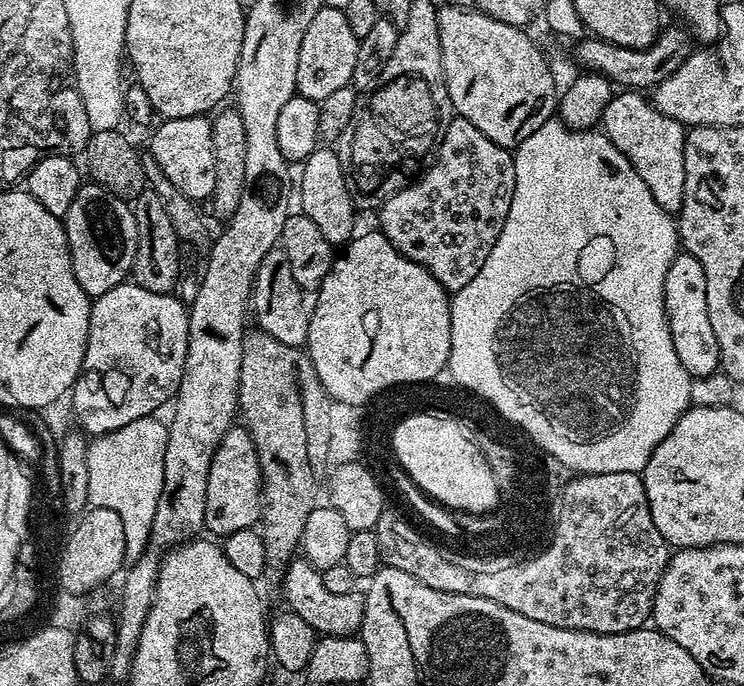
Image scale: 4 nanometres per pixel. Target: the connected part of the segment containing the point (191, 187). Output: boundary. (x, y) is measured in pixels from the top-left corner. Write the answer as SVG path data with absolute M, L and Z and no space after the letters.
M207 115L164 120L152 136L150 155L162 172L186 198L195 202L211 201L214 190L214 150L212 149L212 121Z

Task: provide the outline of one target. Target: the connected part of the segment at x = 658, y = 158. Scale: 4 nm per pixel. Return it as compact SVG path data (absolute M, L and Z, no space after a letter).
M620 90L604 107L602 131L614 146L618 146L618 150L622 150L622 154L626 154L638 178L650 186L654 202L658 202L662 210L679 213L686 186L685 125L674 118L666 118L666 114L662 114L647 95L636 90Z

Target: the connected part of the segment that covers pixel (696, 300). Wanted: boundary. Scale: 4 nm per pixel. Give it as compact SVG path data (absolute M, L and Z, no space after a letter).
M681 251L674 262L670 262L670 270L666 270L664 309L674 338L674 350L678 350L678 362L682 362L689 376L708 376L717 371L720 347L718 338L714 338L714 326L710 326L710 310L706 310L706 274L702 262L686 251Z

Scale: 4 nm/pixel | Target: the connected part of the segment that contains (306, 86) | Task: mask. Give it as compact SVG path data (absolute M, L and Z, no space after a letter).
M322 7L318 14L314 14L314 19L310 21L310 26L306 26L306 34L302 37L302 50L298 50L298 82L296 91L307 100L321 101L330 98L334 90L342 90L349 87L354 74L354 62L358 58L359 39L356 39L353 31L350 30L349 23L346 22L346 14L342 8Z

